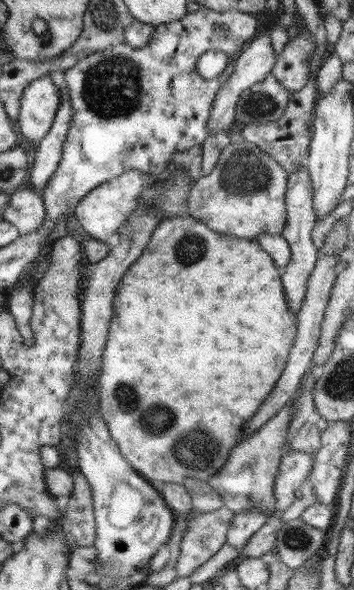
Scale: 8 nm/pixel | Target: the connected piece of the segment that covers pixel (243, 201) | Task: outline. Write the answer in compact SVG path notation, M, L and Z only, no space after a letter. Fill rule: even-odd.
M243 139L230 143L222 150L216 167L194 183L187 199L187 215L204 222L212 231L228 233L240 239L255 241L261 233L281 235L287 220L287 176L287 171L254 143L248 143Z

